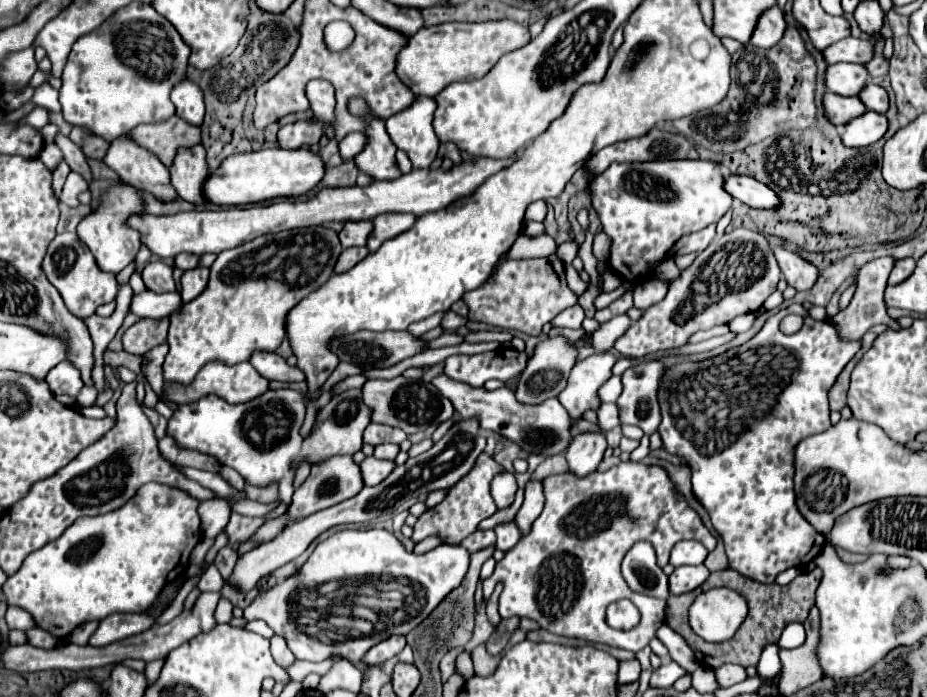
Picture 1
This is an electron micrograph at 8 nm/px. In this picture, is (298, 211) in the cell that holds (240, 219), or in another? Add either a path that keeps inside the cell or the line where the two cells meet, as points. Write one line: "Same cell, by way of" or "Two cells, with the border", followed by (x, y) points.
Same cell, by way of (269, 221)

